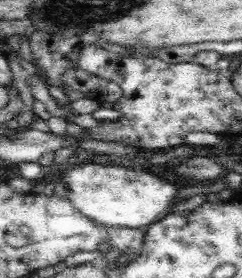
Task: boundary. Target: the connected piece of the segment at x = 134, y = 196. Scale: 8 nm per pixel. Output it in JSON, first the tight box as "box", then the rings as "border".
{"box":[58,162,178,229],"border":[[[82,162],[58,179],[67,184],[68,199],[74,207],[97,224],[107,227],[142,229],[158,221],[176,205],[178,189],[162,178],[122,165]]]}

